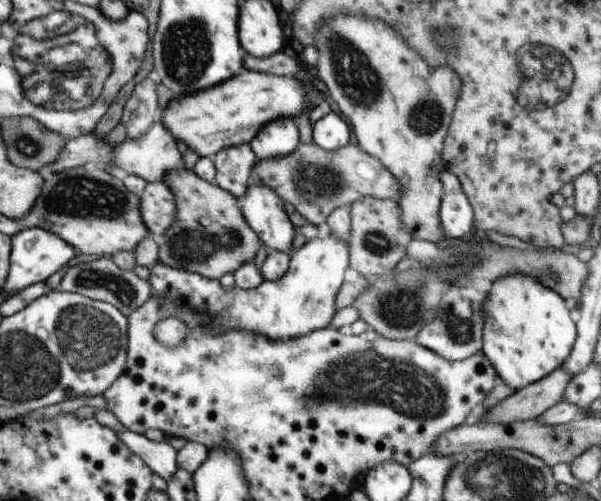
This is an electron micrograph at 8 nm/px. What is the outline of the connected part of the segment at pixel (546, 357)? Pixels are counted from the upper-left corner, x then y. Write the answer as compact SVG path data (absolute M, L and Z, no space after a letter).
M510 274L496 280L483 305L483 348L495 374L514 391L539 382L563 366L574 347L577 330L564 301L527 275Z

